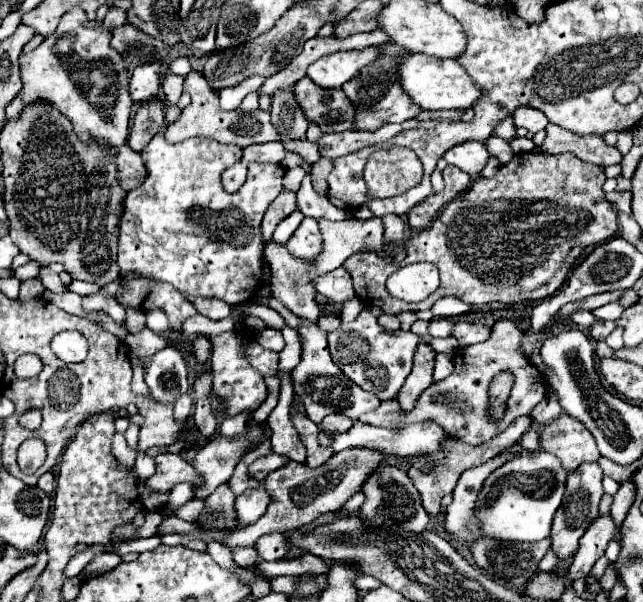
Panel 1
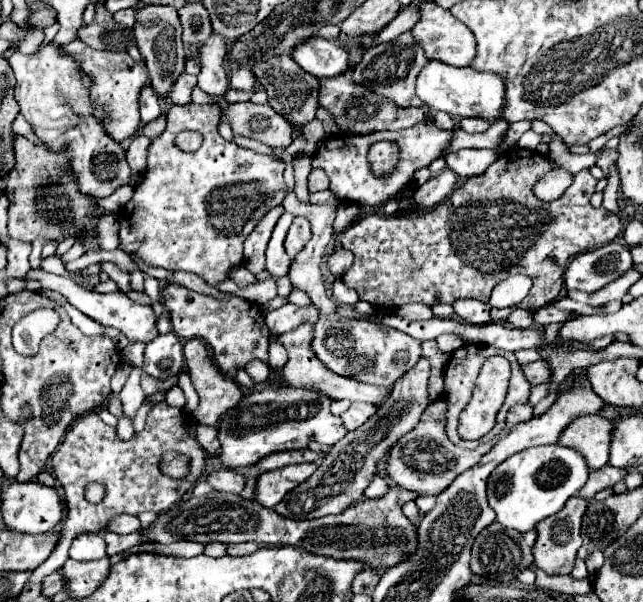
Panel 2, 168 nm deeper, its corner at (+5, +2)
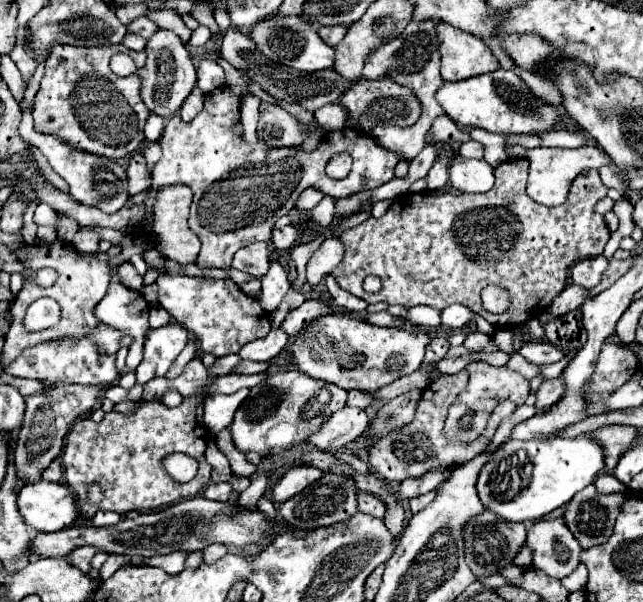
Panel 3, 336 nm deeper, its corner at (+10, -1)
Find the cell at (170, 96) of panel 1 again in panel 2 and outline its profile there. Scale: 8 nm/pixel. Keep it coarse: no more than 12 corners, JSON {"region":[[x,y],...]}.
{"region":[[181,74],[171,90],[171,102],[191,104],[197,76]]}

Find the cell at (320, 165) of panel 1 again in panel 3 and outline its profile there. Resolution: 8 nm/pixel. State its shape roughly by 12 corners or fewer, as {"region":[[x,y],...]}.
{"region":[[308,187],[300,193],[296,207],[310,211],[322,197],[320,189]]}

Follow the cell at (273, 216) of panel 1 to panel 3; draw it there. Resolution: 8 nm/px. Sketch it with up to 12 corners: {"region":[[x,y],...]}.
{"region":[[250,243],[234,255],[232,267],[254,277],[268,271],[268,243]]}

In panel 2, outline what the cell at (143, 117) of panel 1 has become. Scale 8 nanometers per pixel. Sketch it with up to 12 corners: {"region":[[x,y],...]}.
{"region":[[135,136],[127,150],[131,184],[135,186],[147,168],[147,136]]}

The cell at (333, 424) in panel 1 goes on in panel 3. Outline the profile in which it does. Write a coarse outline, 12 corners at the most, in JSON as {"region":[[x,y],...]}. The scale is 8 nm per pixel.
{"region":[[351,390],[346,405],[366,409],[374,396],[362,390]]}

